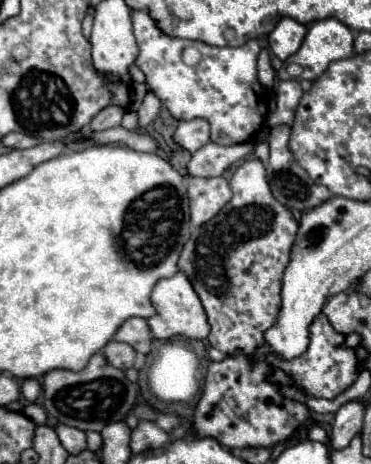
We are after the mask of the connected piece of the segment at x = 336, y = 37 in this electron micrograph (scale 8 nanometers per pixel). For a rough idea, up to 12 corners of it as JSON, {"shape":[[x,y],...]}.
{"shape":[[336,18],[314,22],[288,63],[316,80],[354,56],[354,34]]}

